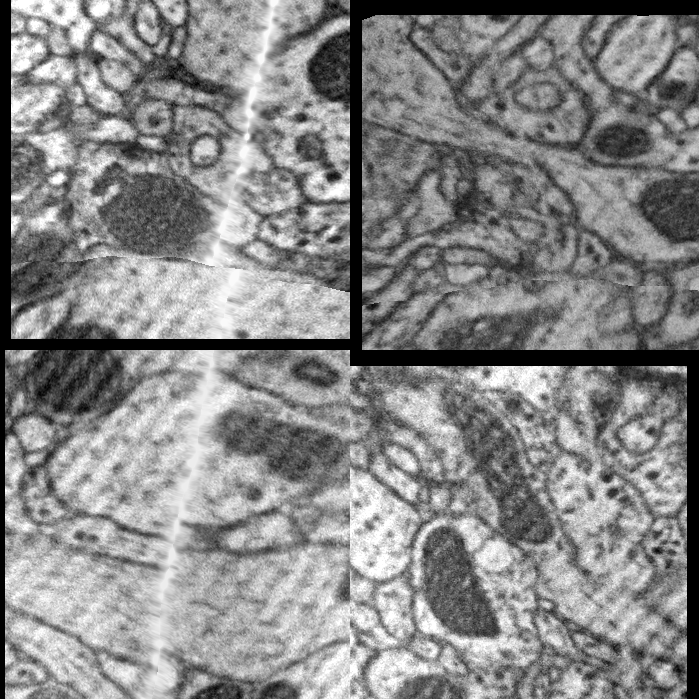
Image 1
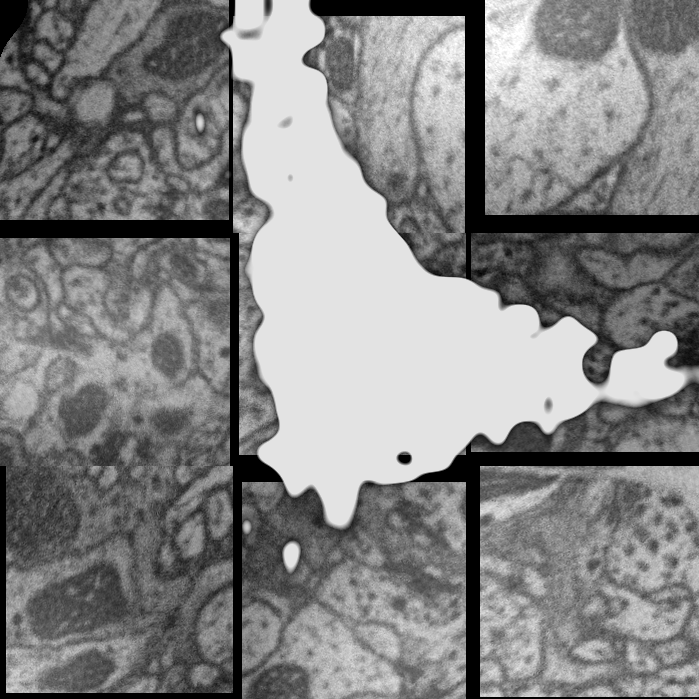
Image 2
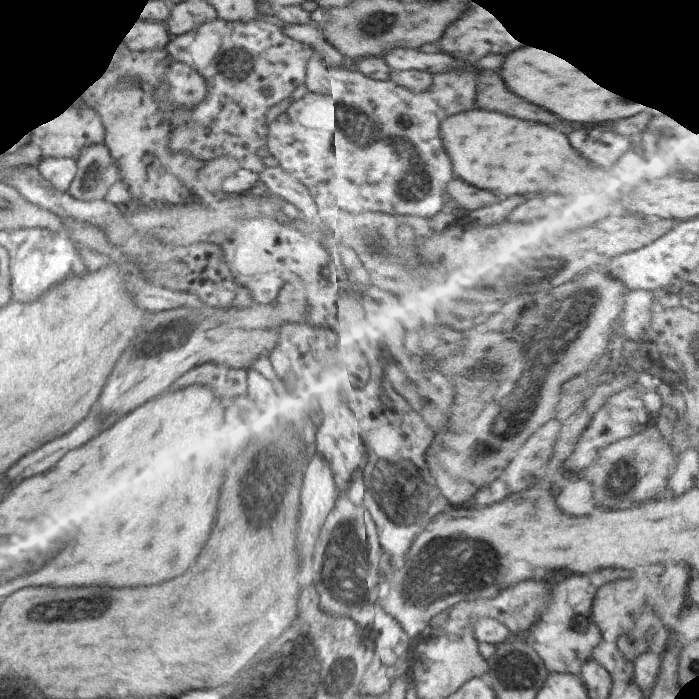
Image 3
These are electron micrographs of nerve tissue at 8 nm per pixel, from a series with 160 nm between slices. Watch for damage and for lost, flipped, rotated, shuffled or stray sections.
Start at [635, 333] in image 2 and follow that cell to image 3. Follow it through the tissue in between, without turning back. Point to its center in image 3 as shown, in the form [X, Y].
[35, 258]

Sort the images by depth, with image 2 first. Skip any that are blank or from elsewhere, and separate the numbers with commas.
2, 3, 1

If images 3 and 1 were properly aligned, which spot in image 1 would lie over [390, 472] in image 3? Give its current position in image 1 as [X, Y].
[694, 318]

